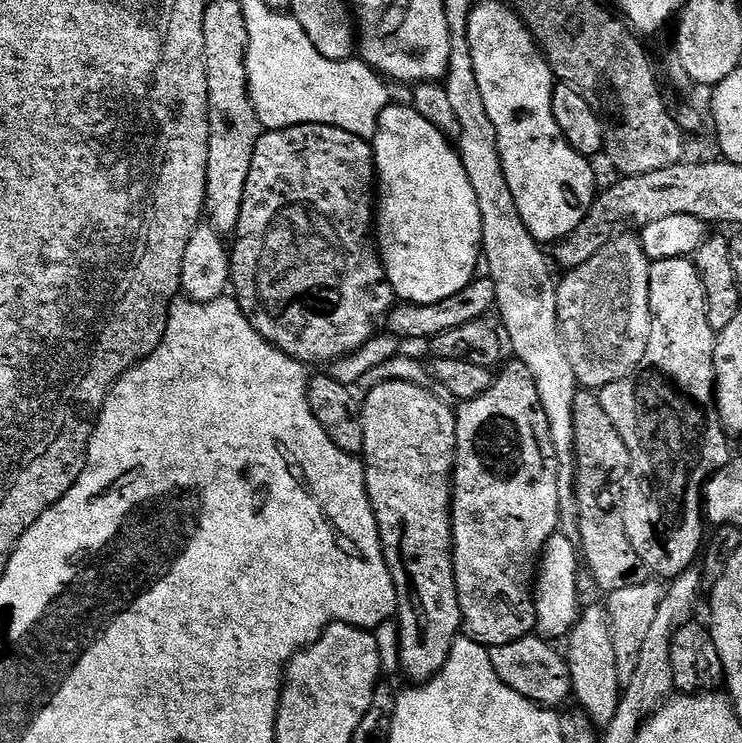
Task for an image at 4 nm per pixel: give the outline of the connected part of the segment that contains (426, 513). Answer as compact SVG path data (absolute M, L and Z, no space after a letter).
M382 381L363 393L358 408L364 439L364 485L374 510L384 561L396 587L396 607L400 616L398 668L412 682L426 680L444 665L452 641L457 639L462 628L456 583L452 577L452 458L456 452L456 414L431 390L431 387L410 381Z

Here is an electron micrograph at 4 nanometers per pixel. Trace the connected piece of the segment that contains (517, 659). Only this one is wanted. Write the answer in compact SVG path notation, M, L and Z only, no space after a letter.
M529 634L518 638L504 646L489 651L490 666L494 674L506 686L518 690L526 698L530 698L536 704L543 704L545 708L559 709L564 699L572 696L572 686L568 682L568 662L563 655L560 656L551 648L547 639L536 634Z

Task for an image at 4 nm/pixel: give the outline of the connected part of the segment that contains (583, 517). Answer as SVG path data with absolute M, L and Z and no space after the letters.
M592 390L577 391L574 398L572 418L574 420L574 436L572 451L574 453L574 471L576 474L576 502L580 508L580 542L578 548L582 553L582 564L588 567L592 580L604 594L614 590L622 590L626 586L641 583L640 572L645 571L643 562L638 558L634 546L630 546L630 538L626 538L624 527L620 521L619 511L600 512L600 495L604 487L612 480L616 471L625 467L628 451L614 430L614 422L602 410L599 395Z

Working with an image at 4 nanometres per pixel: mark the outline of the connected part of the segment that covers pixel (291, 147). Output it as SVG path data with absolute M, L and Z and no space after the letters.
M299 124L293 128L273 128L256 139L254 162L250 162L250 178L246 178L246 190L240 206L238 226L231 241L233 244L230 244L232 261L230 288L235 299L240 301L240 309L242 314L246 314L250 326L254 326L254 330L258 330L262 338L269 340L291 360L298 360L305 366L311 364L322 366L340 356L357 351L377 331L376 316L383 317L393 307L394 293L392 287L388 285L384 264L380 261L380 253L374 243L375 184L376 158L372 154L371 143L346 130L338 130L334 126L325 124Z

